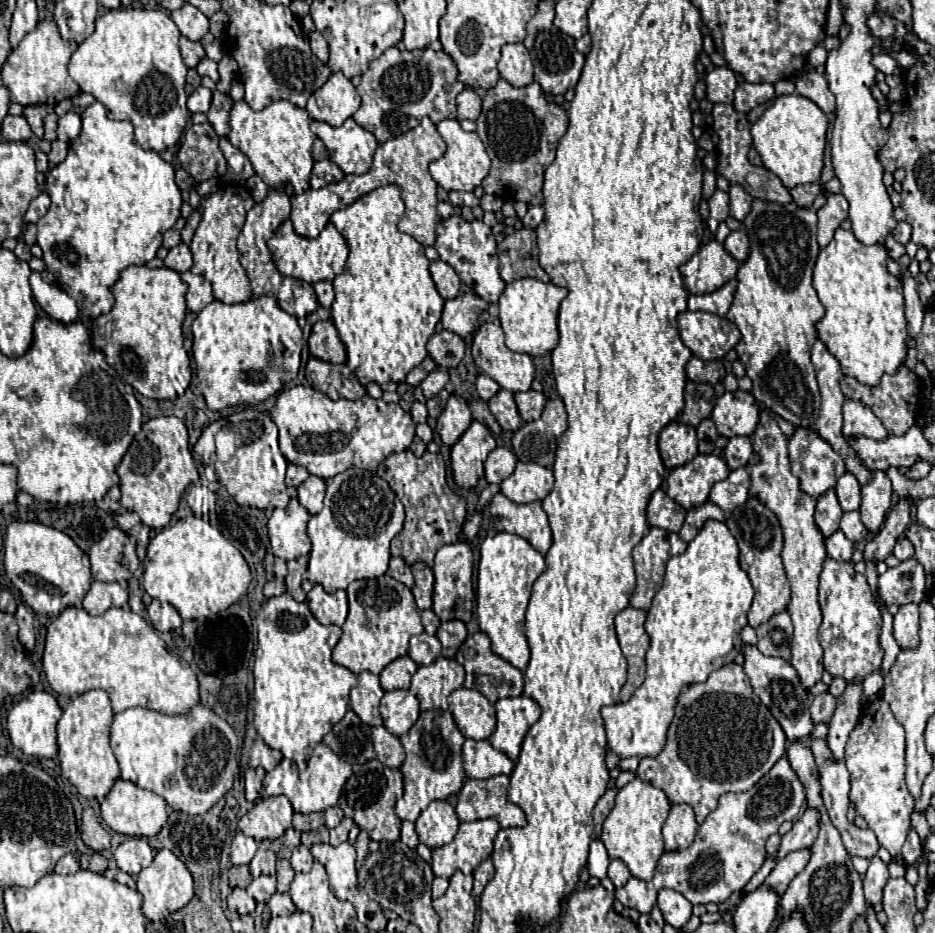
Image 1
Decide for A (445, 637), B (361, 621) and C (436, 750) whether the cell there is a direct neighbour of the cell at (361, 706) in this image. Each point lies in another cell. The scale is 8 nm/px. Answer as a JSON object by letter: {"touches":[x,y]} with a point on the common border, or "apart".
{"A":"apart","B":{"touches":[370,672]},"C":"apart"}

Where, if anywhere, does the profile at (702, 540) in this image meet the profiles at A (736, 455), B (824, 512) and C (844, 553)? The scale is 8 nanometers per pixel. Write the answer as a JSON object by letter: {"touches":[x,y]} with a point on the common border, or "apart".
{"A":"apart","B":"apart","C":"apart"}

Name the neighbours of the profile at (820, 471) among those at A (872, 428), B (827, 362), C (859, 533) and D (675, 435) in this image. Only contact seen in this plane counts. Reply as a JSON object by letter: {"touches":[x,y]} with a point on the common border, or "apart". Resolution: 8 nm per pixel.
{"A":"apart","B":{"touches":[831,447]},"C":"apart","D":"apart"}

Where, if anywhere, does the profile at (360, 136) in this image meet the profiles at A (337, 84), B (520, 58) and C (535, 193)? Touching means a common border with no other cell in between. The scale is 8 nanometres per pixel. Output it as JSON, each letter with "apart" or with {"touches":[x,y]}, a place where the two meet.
{"A":{"touches":[331,124]},"B":"apart","C":"apart"}

